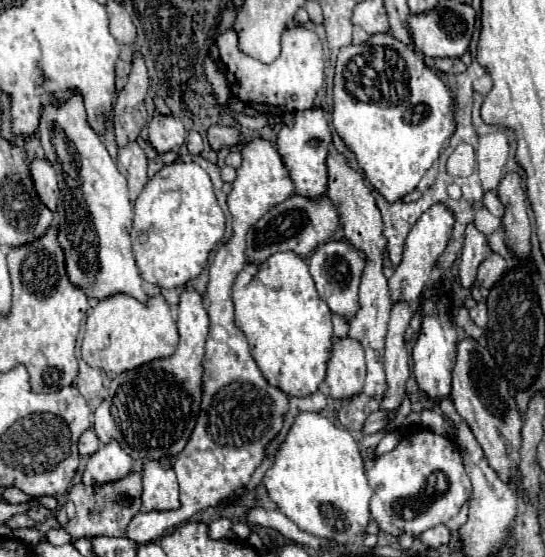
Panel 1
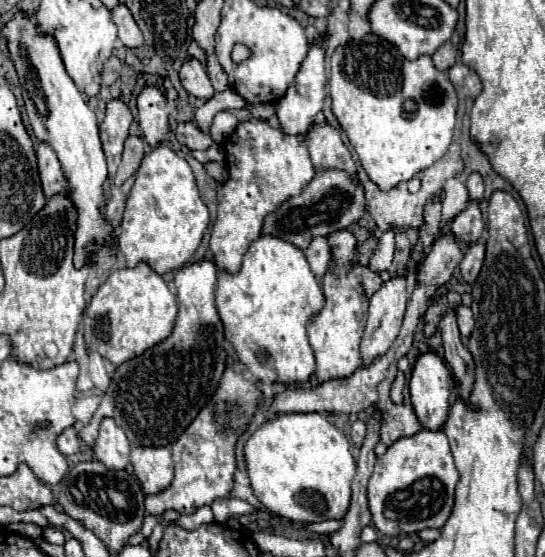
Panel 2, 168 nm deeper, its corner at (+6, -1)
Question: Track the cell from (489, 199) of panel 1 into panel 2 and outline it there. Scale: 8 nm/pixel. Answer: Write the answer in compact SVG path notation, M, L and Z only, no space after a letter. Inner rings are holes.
M471 174L471 176L469 176L469 180L467 180L467 190L469 190L471 200L477 200L477 202L483 200L483 180L481 180L479 174Z

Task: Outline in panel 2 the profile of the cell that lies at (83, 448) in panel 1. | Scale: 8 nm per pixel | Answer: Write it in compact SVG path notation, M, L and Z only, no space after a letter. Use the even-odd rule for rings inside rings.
M67 428L59 438L57 438L57 448L65 454L65 456L71 456L71 454L77 454L81 450L81 438L77 434L75 428Z

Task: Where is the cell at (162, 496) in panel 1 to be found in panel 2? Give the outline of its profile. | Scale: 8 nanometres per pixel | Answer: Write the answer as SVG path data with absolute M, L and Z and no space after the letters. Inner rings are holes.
M133 448L131 464L145 496L157 494L173 482L173 460L167 448Z

